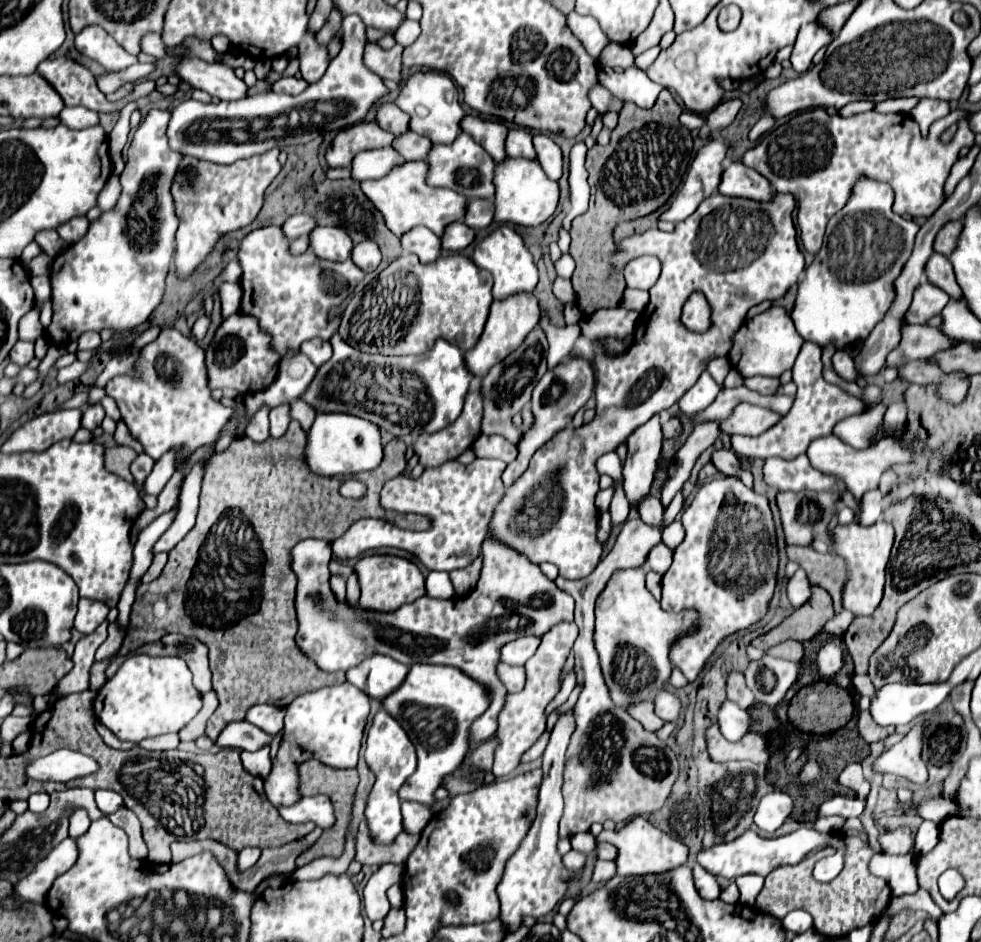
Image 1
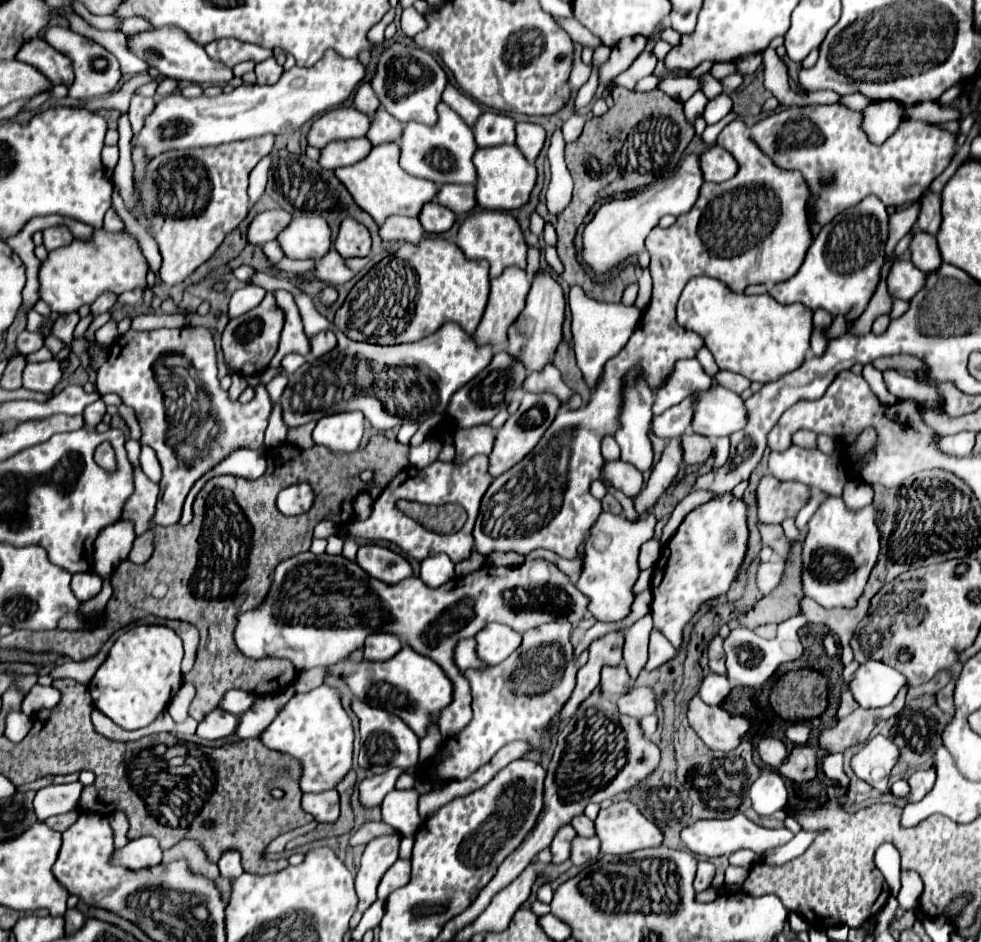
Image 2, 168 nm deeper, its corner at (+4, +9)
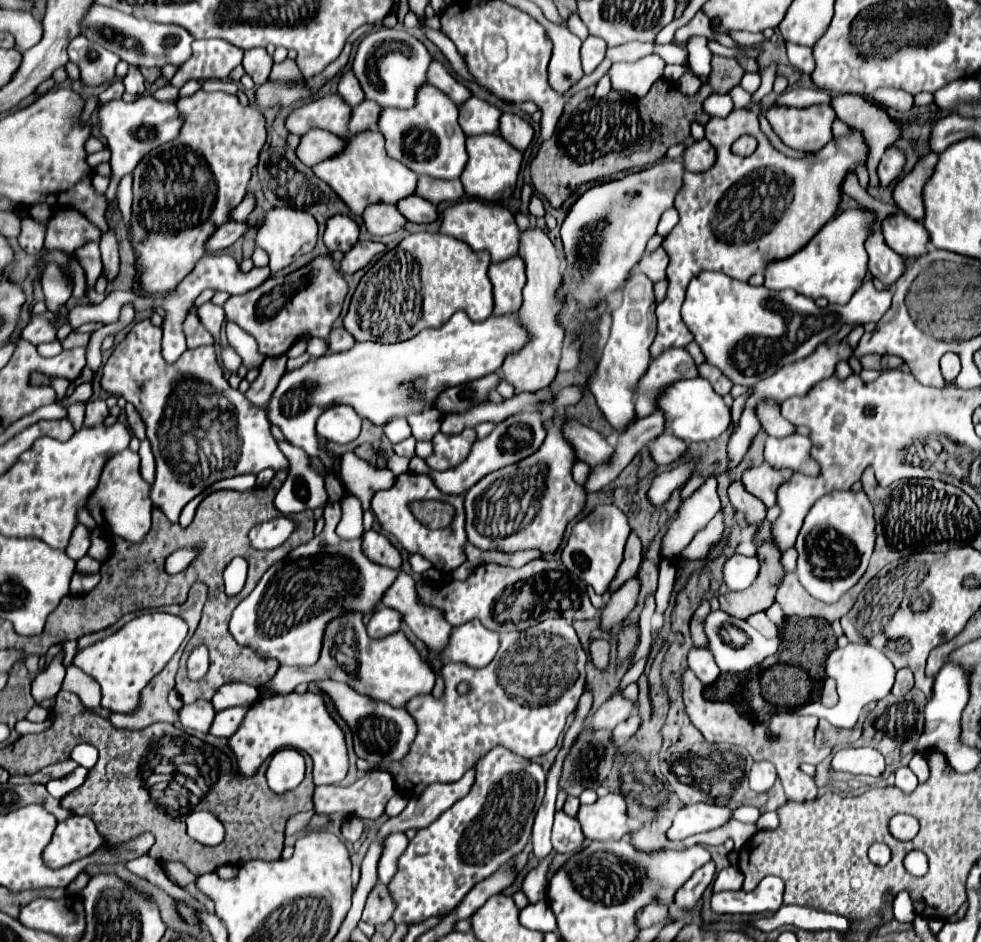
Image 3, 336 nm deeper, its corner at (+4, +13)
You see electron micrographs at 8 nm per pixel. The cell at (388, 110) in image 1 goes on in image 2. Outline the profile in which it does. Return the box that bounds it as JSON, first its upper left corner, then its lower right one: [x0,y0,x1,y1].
[354,83,380,117]

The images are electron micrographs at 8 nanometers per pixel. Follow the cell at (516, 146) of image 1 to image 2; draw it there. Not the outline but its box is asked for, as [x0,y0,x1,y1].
[474,113,516,147]

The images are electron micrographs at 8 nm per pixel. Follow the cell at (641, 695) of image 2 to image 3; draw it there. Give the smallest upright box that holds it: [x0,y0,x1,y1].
[590,695,638,731]

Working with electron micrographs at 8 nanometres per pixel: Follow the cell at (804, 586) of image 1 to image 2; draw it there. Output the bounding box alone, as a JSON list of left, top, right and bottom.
[758,559,784,595]

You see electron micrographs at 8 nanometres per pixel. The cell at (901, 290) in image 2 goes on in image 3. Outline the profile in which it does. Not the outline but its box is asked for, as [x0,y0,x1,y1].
[866,229,906,287]

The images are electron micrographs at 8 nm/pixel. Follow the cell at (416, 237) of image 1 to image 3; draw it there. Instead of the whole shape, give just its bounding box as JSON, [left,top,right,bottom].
[362,203,406,235]

